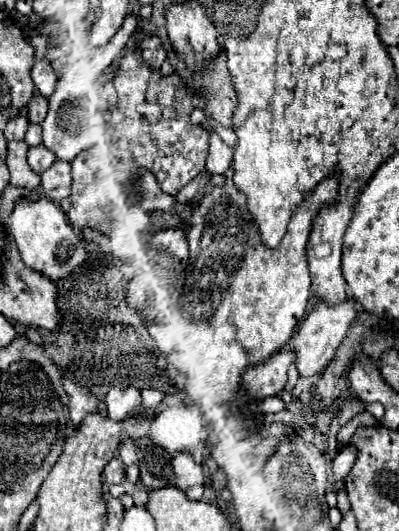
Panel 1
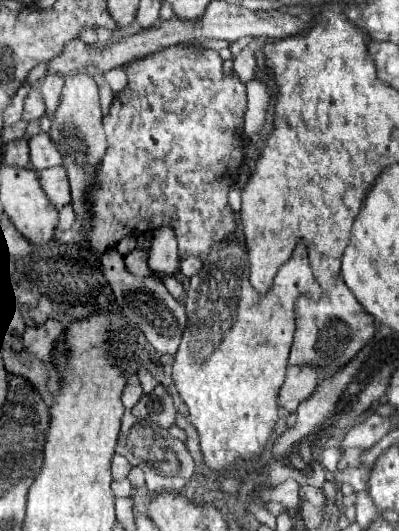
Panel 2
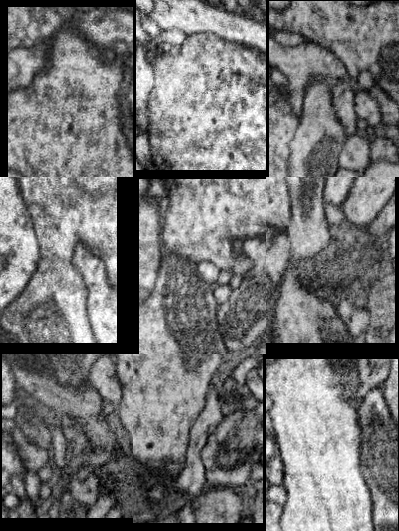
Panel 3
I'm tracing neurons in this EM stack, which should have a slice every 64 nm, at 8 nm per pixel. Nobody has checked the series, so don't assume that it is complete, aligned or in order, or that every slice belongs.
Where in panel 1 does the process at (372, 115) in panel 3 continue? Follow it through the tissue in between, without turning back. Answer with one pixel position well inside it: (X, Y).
(37, 109)

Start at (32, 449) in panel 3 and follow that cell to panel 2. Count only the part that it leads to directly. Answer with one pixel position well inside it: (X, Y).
(358, 477)

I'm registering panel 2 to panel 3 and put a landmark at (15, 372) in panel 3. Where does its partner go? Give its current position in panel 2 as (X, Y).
(384, 386)

